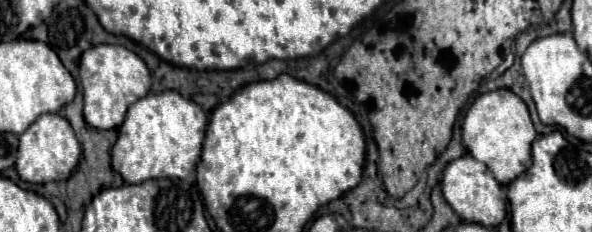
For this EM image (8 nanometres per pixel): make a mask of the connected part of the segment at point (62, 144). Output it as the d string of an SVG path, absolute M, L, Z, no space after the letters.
M58 113L40 115L22 135L16 159L16 171L22 181L28 183L48 183L48 181L66 181L74 167L78 165L82 155L82 147L72 131L70 123Z

